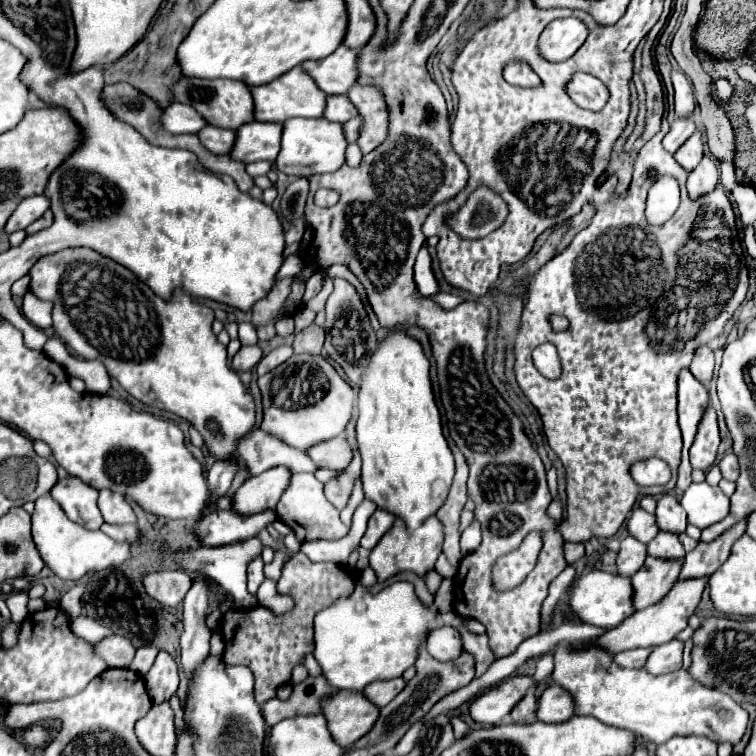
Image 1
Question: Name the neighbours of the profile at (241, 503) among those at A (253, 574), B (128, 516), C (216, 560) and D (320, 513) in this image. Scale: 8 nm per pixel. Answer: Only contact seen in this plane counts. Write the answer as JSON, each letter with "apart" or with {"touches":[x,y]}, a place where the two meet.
{"A":"apart","B":"apart","C":"apart","D":{"touches":[284,491]}}

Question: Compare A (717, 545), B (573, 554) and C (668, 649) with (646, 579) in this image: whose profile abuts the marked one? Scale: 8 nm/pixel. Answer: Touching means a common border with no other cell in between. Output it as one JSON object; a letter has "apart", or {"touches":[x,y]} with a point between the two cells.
{"A":{"touches":[681,568]},"B":"apart","C":"apart"}

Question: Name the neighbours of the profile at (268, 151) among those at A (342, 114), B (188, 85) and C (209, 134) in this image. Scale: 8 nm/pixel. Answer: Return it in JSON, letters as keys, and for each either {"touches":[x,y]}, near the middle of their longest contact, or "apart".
{"A":"apart","B":{"touches":[245,124]},"C":{"touches":[235,141]}}

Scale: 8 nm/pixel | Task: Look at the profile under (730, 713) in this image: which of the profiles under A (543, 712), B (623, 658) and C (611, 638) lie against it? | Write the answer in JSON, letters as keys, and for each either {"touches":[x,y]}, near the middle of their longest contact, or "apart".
{"A":{"touches":[570,694]},"B":{"touches":[625,667]},"C":{"touches":[602,647]}}

